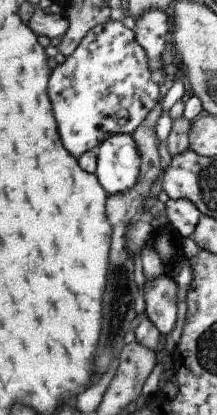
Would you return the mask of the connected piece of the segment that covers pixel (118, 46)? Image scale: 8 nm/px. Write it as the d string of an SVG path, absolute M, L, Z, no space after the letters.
M113 20L91 29L65 62L53 64L53 69L55 71L49 77L49 97L53 103L59 137L75 159L86 151L97 149L110 135L132 134L151 108L159 104L159 81L152 75L145 50L136 42L131 22Z

